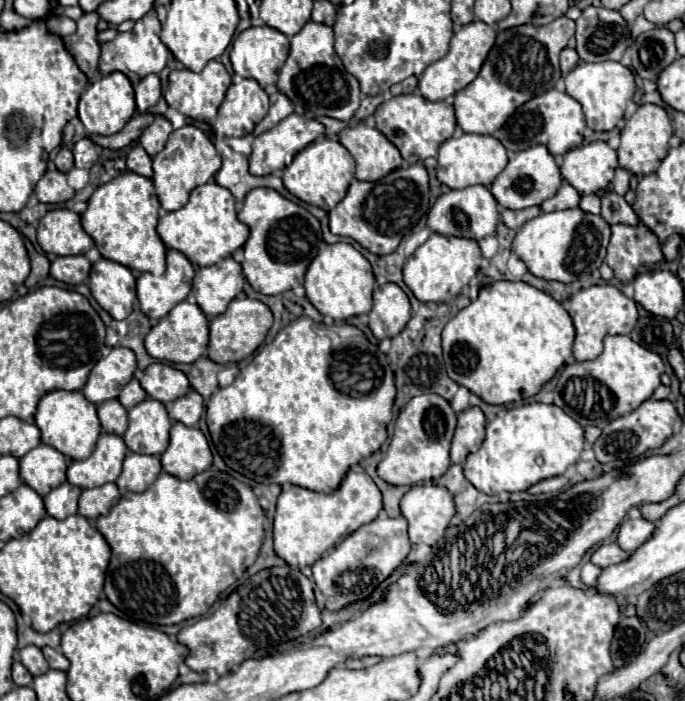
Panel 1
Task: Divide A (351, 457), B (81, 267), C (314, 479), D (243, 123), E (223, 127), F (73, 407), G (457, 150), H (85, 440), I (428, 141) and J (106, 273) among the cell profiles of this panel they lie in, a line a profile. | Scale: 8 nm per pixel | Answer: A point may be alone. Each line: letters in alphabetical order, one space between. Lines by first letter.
A C
B
D E
F H
G
I
J

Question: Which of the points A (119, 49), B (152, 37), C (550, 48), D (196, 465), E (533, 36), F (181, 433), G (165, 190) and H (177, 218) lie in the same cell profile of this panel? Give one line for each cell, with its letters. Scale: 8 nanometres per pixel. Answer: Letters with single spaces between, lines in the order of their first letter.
A B
C E
D F
G
H

